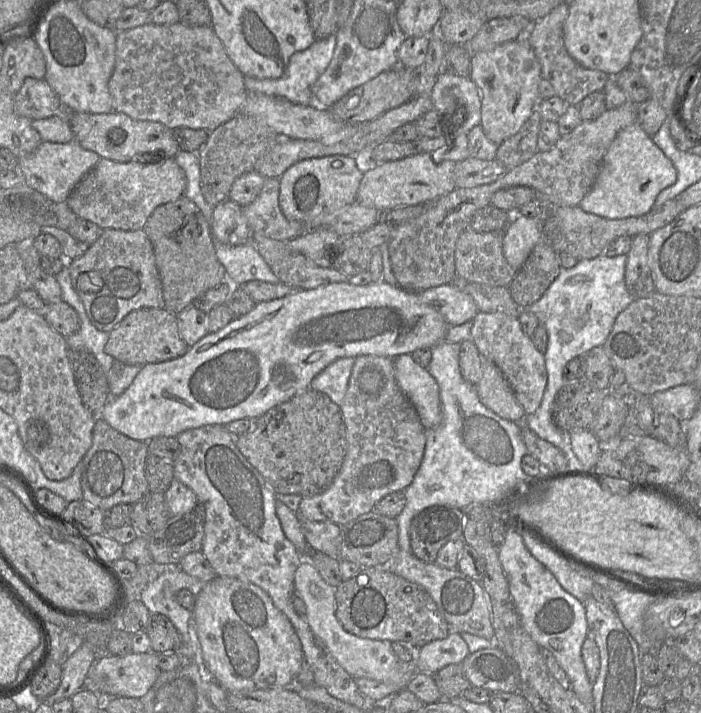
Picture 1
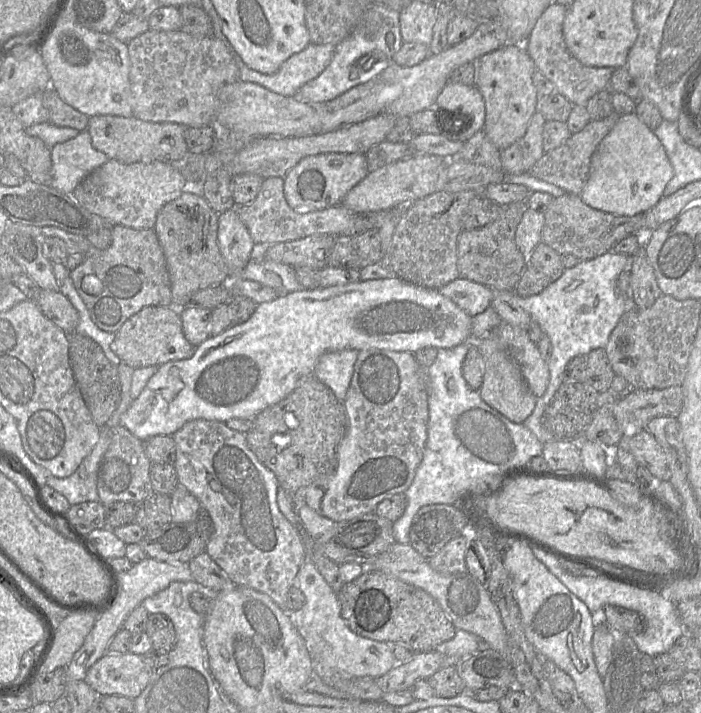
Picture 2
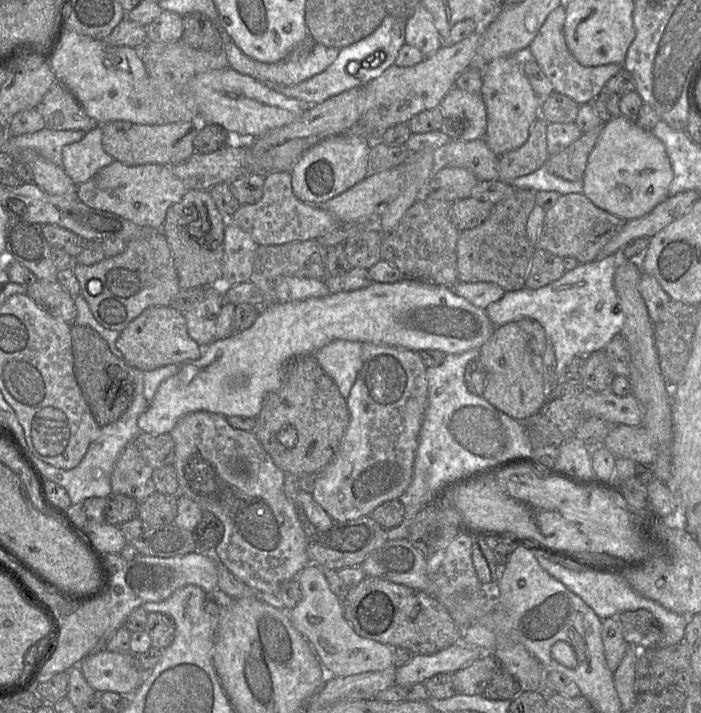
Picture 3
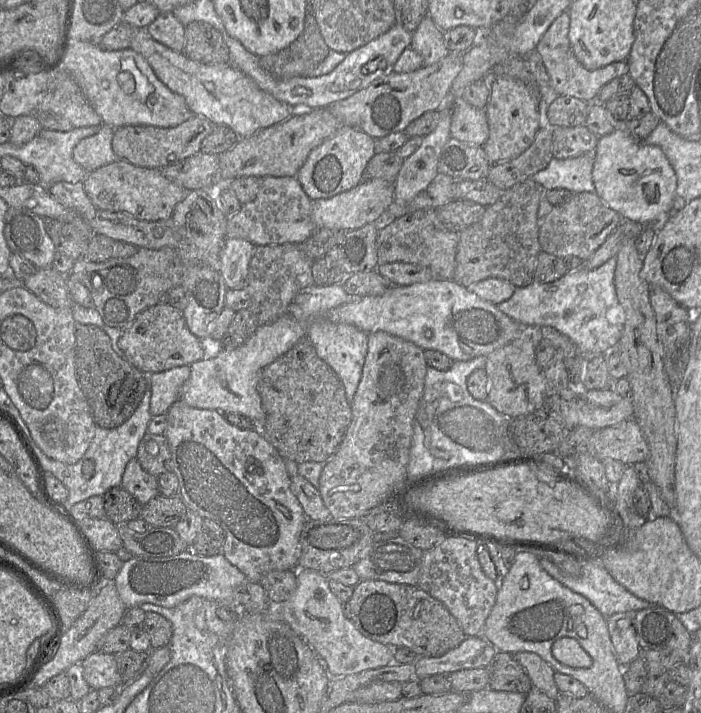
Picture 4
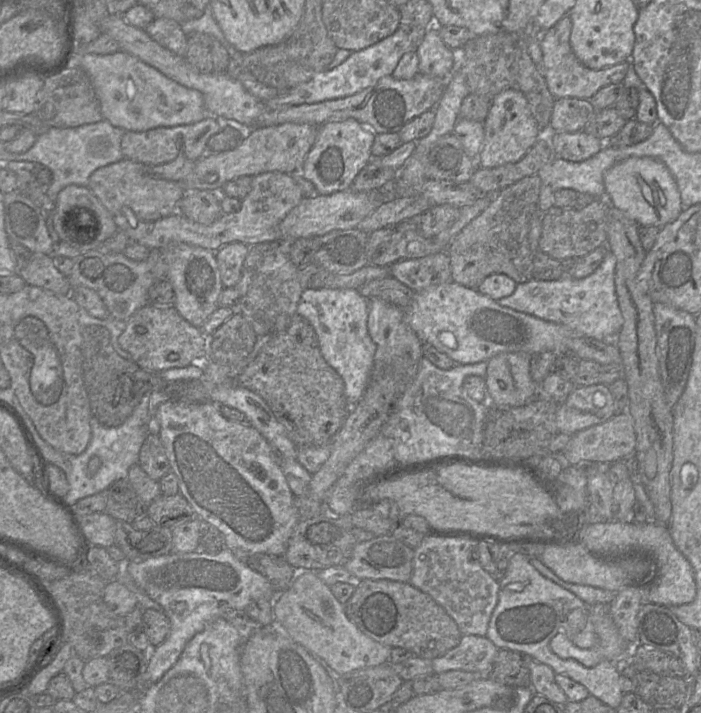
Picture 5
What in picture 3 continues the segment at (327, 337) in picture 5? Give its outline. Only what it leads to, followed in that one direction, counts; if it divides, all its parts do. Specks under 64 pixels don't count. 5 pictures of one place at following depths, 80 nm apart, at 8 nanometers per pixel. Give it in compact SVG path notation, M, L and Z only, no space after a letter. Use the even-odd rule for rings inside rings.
M281 277L276 280L278 303L322 298L330 294L324 281L319 279ZM334 340L314 353L319 365L333 379L346 400L361 367L362 345L363 343L356 341Z

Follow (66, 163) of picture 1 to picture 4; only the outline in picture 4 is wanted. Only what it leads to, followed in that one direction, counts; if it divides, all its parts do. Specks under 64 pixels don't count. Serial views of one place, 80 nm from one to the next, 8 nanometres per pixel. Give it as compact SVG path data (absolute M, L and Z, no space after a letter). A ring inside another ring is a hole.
M101 125L98 133L81 140L74 148L74 160L87 173L111 164L118 159L112 148L114 129Z

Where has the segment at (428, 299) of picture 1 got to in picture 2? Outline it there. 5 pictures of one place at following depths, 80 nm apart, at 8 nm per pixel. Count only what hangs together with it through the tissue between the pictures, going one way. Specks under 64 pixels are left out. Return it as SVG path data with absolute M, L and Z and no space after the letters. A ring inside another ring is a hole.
M460 277L438 291L451 299L470 317L484 312L494 297L492 288Z

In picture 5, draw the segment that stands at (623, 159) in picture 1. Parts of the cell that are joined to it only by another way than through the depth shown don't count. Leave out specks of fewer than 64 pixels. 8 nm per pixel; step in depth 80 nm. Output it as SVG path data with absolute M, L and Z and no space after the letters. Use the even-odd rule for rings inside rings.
M630 157L608 169L604 174L605 198L640 227L661 228L675 221L683 211L677 183L669 169L652 157Z

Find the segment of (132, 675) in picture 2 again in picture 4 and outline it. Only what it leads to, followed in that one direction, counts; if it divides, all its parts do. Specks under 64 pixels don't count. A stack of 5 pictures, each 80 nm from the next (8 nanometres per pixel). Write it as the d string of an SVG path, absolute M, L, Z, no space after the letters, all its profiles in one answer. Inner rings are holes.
M95 651L87 656L81 665L90 689L98 691L106 687L121 688L124 685L112 654Z

